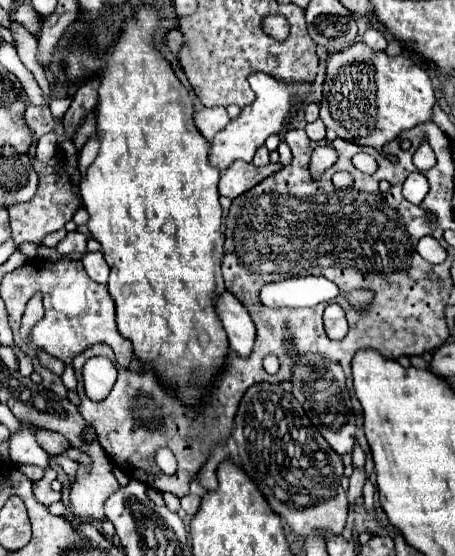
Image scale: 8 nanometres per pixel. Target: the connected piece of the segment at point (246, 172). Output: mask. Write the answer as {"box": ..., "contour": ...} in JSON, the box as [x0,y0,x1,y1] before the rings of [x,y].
{"box":[220,162,282,200],"contour":[[[234,162],[230,168],[226,168],[220,174],[220,196],[226,196],[234,200],[236,196],[252,190],[256,184],[260,184],[264,178],[276,174],[282,168],[282,164],[268,164],[268,166],[254,166],[248,162]]]}

